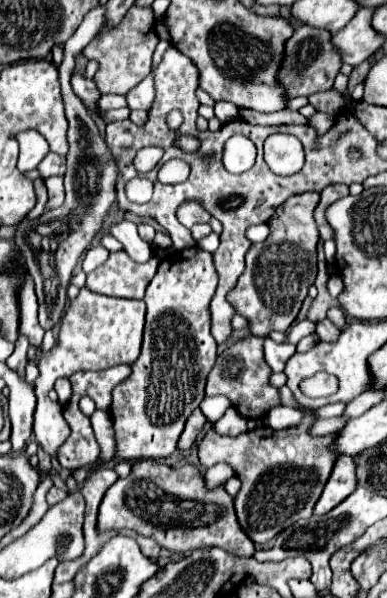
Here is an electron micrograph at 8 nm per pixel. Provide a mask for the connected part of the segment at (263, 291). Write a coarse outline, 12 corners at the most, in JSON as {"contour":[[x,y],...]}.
{"contour":[[319,193],[293,195],[227,295],[265,337],[317,277]]}

